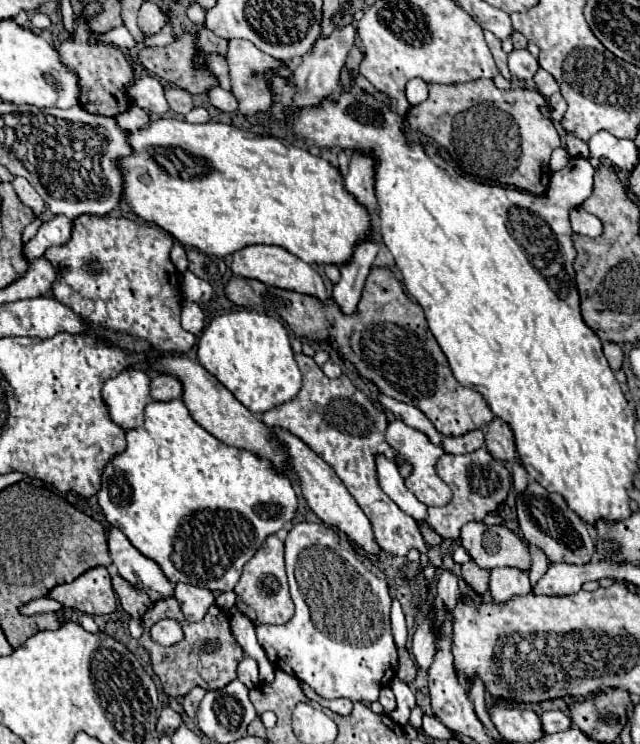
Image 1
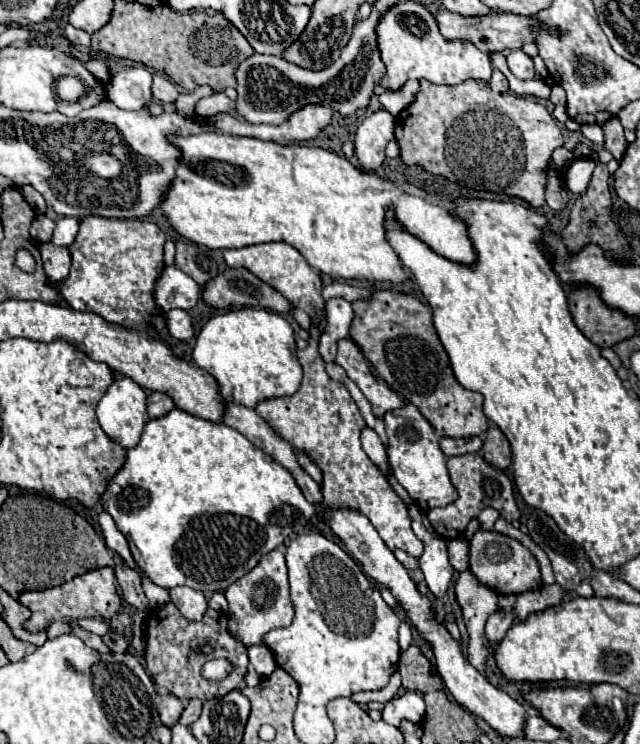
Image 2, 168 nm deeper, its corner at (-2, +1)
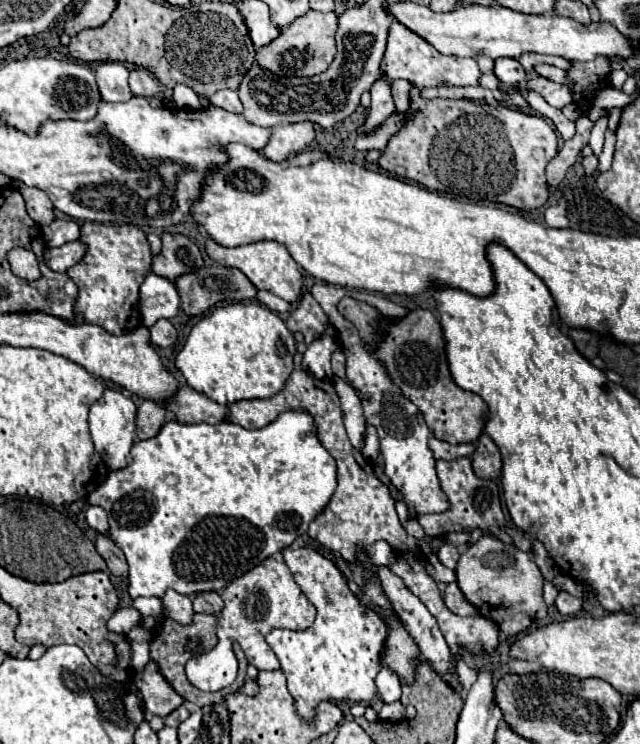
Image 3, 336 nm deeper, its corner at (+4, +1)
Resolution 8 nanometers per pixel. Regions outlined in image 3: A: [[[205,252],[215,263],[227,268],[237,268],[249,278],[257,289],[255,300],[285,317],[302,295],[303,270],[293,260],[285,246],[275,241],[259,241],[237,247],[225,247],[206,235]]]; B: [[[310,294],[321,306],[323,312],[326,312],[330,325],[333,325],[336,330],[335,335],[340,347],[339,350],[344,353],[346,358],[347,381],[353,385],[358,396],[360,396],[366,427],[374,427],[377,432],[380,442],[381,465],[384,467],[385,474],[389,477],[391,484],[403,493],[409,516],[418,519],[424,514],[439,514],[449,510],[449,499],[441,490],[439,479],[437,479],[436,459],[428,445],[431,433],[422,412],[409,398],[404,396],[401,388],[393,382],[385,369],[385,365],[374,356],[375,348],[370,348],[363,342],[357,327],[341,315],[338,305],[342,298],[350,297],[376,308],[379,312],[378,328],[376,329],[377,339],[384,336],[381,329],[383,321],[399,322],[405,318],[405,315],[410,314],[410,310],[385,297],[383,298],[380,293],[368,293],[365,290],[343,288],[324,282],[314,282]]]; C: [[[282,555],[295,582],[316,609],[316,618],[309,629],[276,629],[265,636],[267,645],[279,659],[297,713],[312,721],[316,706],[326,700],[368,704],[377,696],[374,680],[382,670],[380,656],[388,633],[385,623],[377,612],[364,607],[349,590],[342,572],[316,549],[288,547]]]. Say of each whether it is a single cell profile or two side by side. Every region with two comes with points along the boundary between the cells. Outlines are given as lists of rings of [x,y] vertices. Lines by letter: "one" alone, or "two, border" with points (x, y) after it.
A: two, border (257, 289), (266, 289), (285, 299), (292, 306)
B: one
C: one

